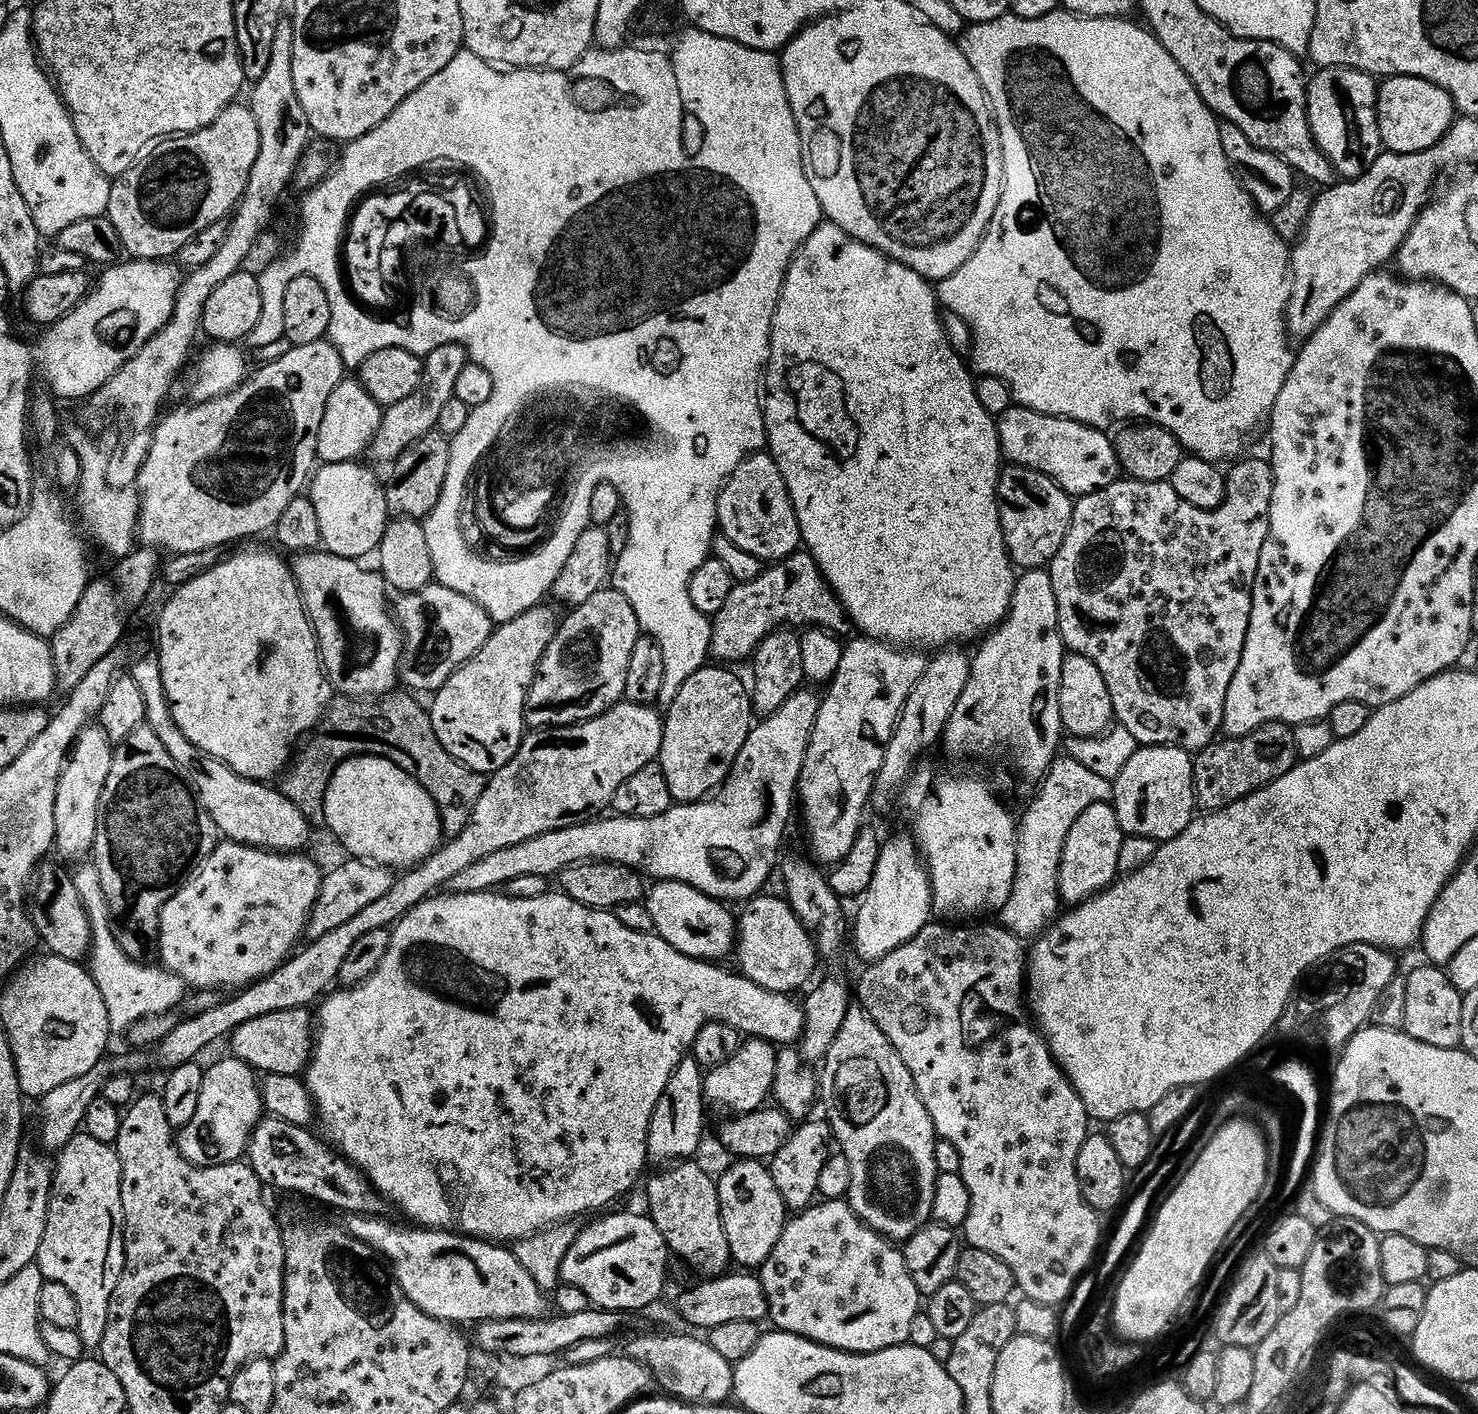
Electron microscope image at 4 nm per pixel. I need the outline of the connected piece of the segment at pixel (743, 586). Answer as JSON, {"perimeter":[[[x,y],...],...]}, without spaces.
{"perimeter":[[[797,550],[787,560],[773,563],[754,580],[735,585],[722,610],[717,612],[712,625],[711,655],[724,660],[751,657],[761,640],[785,620],[785,625],[796,630],[823,628],[826,632],[841,634],[850,628],[848,614],[832,587],[825,580],[812,553]]]}

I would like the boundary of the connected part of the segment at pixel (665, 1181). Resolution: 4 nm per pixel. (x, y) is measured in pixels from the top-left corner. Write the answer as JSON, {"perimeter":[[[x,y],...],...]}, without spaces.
{"perimeter":[[[680,1162],[669,1172],[660,1172],[648,1184],[647,1215],[656,1223],[662,1234],[669,1253],[681,1256],[688,1264],[693,1264],[708,1278],[719,1278],[729,1271],[732,1252],[728,1249],[726,1234],[720,1236],[724,1227],[722,1214],[716,1216],[716,1207],[720,1205],[720,1190],[712,1192],[717,1185],[711,1171],[699,1168],[696,1162]]]}

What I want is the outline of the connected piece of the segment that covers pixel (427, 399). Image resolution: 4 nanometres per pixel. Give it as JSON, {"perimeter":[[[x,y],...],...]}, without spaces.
{"perimeter":[[[450,343],[433,347],[426,357],[424,379],[420,389],[407,396],[402,402],[391,405],[384,412],[384,421],[380,424],[378,434],[368,445],[367,455],[373,456],[376,460],[396,462],[404,447],[410,446],[416,440],[433,431],[436,415],[442,410],[446,401],[455,397],[458,374],[462,374],[462,370],[469,362],[468,349],[463,343]]]}

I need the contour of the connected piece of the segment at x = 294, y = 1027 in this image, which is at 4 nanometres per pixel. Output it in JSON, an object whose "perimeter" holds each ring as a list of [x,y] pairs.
{"perimeter":[[[303,1008],[266,1014],[236,1029],[230,1036],[235,1059],[273,1076],[296,1076],[307,1069],[314,1047],[314,1020]]]}

